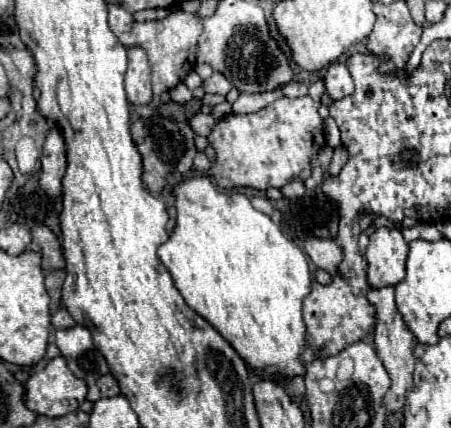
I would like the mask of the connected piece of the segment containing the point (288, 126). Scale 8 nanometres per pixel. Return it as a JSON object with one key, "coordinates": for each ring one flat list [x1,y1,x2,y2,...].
{"coordinates":[[281,96,253,114,229,114,221,118,221,122,217,122,213,132,207,136,211,146,217,150,217,158,211,166,215,182,221,188,249,186,263,192,271,186,285,186,293,176,303,180,309,178,311,158,325,146,323,118,317,110,319,102,309,96]]}

